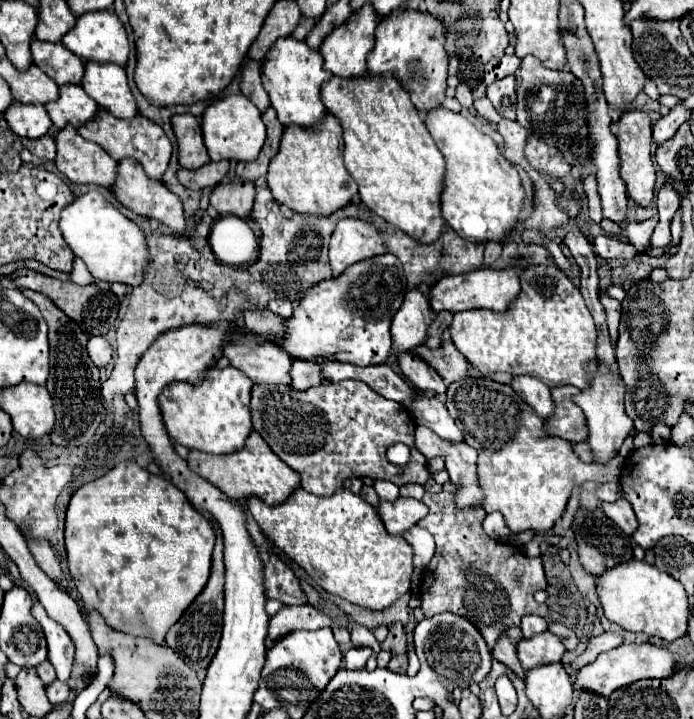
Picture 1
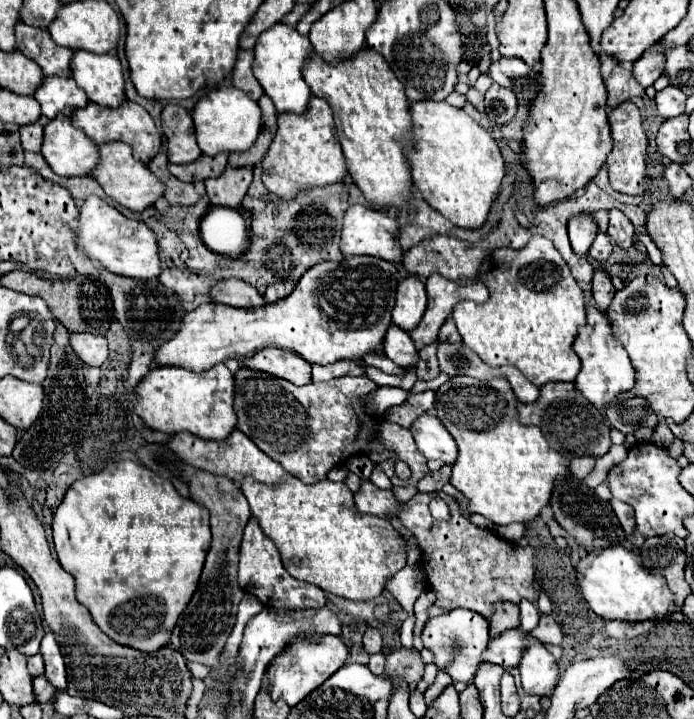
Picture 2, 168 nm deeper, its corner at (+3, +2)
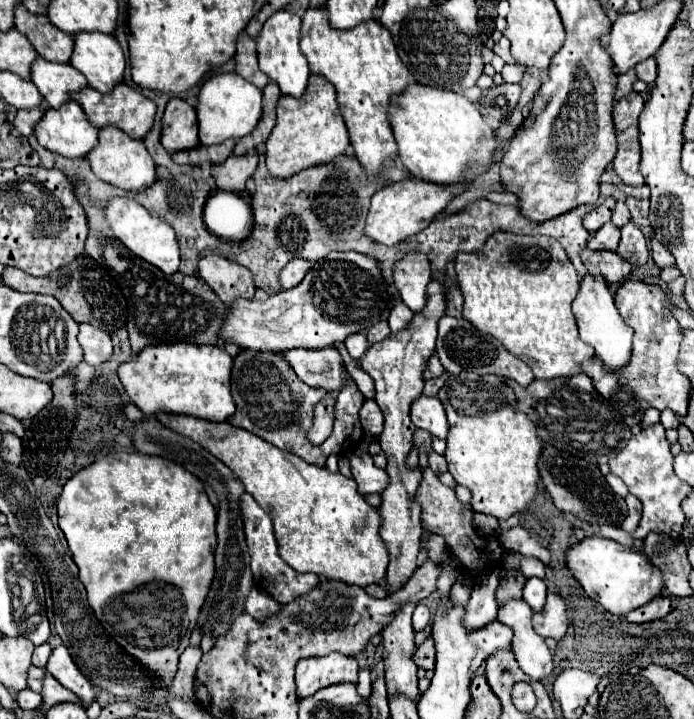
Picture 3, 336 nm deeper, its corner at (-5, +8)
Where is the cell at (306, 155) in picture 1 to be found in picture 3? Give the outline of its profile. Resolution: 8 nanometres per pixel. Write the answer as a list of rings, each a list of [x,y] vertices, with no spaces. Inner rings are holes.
[[[311,76],[305,96],[301,98],[281,96],[281,102],[277,104],[277,124],[265,146],[267,146],[265,152],[267,168],[271,176],[277,178],[291,178],[301,170],[329,164],[337,156],[347,154],[351,144],[343,116],[337,106],[333,84],[321,76]]]

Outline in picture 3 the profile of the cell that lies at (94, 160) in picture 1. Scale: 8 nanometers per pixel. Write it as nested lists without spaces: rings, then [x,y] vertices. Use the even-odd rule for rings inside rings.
[[[69,100],[59,110],[45,112],[35,136],[43,148],[63,158],[85,158],[97,146],[99,130],[87,122],[81,106]]]

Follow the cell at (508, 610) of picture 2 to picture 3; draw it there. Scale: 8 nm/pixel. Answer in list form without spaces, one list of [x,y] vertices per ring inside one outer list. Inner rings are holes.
[[[509,572],[507,580],[505,580],[505,582],[497,588],[497,592],[495,592],[497,604],[503,606],[503,604],[507,604],[509,600],[521,600],[521,598],[523,598],[523,584],[525,584],[523,574],[519,574],[519,572]]]

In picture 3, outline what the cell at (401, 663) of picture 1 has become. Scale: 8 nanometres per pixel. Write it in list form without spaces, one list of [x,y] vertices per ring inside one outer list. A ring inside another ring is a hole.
[[[427,638],[421,646],[417,646],[417,650],[413,654],[413,662],[419,668],[425,668],[425,670],[433,670],[435,668],[435,644],[433,644],[431,638]]]

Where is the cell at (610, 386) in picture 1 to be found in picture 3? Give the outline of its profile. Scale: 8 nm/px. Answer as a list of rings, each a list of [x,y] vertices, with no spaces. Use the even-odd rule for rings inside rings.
[[[591,274],[581,280],[579,294],[577,294],[575,302],[573,302],[573,314],[577,318],[581,340],[595,348],[595,356],[603,362],[603,368],[609,370],[609,372],[623,370],[631,360],[633,330],[623,322],[621,314],[617,312],[613,296],[611,296],[609,286],[605,284],[605,280],[593,278]]]

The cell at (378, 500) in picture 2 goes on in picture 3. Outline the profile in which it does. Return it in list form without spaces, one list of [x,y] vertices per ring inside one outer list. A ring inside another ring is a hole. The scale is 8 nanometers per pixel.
[[[355,452],[349,456],[353,480],[359,486],[359,494],[381,494],[389,486],[389,476],[379,470],[367,452]]]

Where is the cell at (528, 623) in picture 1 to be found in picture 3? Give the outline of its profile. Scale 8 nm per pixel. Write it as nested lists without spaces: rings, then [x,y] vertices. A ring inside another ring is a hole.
[[[529,578],[523,588],[523,600],[533,608],[533,612],[541,612],[547,598],[547,586],[541,578]]]

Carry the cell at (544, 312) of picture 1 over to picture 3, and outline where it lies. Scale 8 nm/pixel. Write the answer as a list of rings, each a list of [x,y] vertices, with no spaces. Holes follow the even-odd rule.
[[[495,232],[481,252],[457,254],[455,272],[465,298],[463,316],[527,362],[537,380],[575,376],[581,364],[595,356],[593,348],[579,338],[571,312],[581,280],[555,238]]]

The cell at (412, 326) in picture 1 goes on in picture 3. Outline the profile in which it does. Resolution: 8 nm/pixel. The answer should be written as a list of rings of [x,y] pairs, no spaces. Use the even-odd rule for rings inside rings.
[[[407,254],[393,268],[395,286],[403,304],[411,312],[421,312],[427,302],[427,284],[431,282],[431,264],[425,254]]]

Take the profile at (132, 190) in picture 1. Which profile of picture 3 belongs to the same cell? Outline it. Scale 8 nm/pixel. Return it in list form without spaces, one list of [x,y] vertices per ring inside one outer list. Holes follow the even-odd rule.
[[[101,128],[99,130],[99,144],[93,148],[93,152],[89,152],[87,158],[91,162],[95,176],[117,186],[117,188],[137,194],[137,192],[147,190],[155,182],[155,162],[149,156],[145,144],[131,140],[119,128]]]

